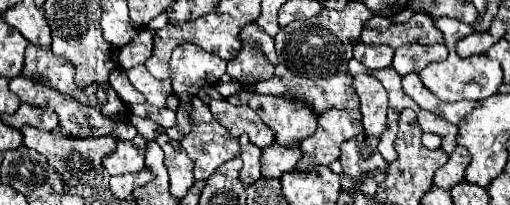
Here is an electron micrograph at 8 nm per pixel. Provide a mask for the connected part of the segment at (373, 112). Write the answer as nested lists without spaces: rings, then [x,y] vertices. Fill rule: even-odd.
[[[371,74],[355,76],[353,88],[359,94],[359,104],[361,104],[359,110],[361,110],[361,116],[363,116],[361,124],[365,128],[365,134],[381,136],[381,132],[387,126],[387,120],[385,120],[387,92],[385,92],[385,88]]]

